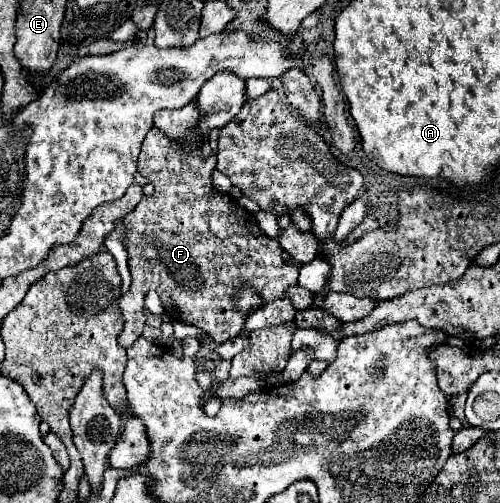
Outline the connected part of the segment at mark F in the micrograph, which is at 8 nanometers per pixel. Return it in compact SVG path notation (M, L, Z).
M156 127L148 131L142 143L138 171L156 191L152 197L142 197L136 209L124 217L124 245L132 273L132 285L120 297L124 315L120 345L124 349L142 333L144 297L150 289L160 295L166 313L174 321L204 329L216 343L224 343L244 331L248 317L240 317L232 309L232 293L244 281L252 281L264 293L264 303L290 297L294 309L312 305L312 293L298 285L300 267L282 259L280 245L260 231L252 213L242 209L234 197L214 189L210 181L214 163L214 155L206 161L200 153L196 157L180 157L176 145Z

